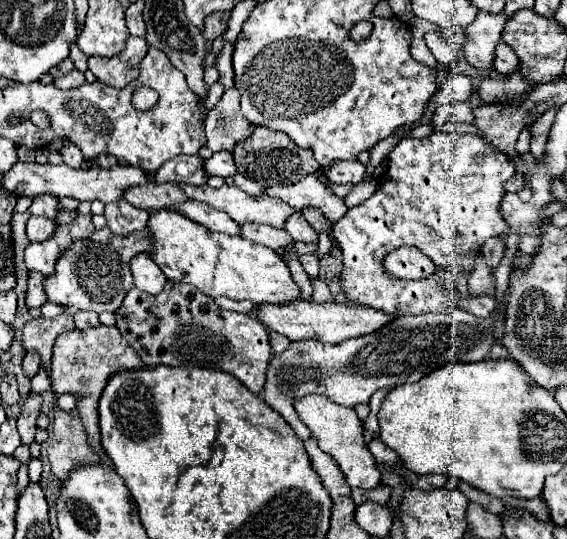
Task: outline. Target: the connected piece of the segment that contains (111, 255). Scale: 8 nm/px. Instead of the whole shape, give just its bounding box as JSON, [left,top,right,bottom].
[44,228,152,314]

